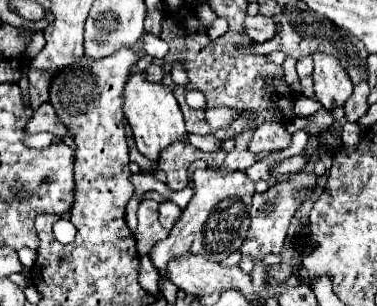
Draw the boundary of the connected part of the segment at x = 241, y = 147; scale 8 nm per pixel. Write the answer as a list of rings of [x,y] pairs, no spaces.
[[[245,129],[241,135],[237,135],[235,149],[231,153],[227,153],[227,157],[225,157],[225,163],[223,163],[225,169],[231,169],[231,171],[235,171],[235,169],[247,169],[247,167],[251,167],[257,161],[257,155],[247,149],[253,133],[253,130]]]

